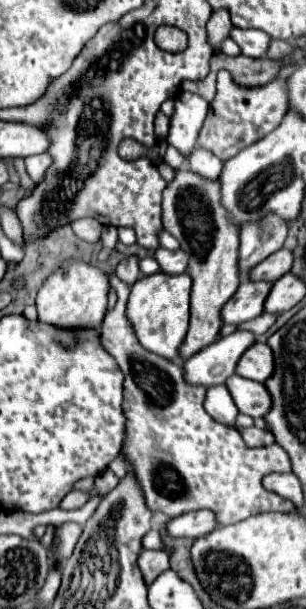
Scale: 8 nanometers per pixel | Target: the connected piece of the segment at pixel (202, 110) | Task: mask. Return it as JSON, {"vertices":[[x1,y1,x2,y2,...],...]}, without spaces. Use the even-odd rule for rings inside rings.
{"vertices":[[180,91,176,95,176,107,170,119,170,131,166,141,188,157,196,145,196,137,204,123,206,113,208,113,208,101,204,101,204,97]]}

